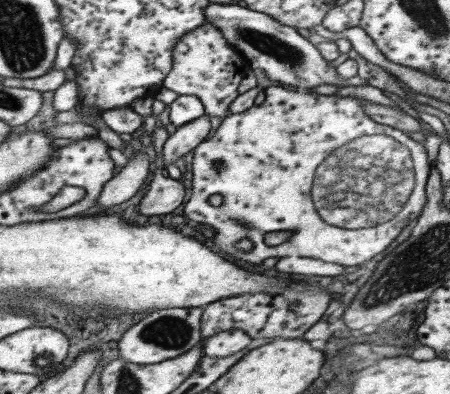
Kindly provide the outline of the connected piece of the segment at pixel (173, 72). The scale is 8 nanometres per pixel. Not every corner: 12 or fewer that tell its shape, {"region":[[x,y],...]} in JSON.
{"region":[[210,24],[182,35],[162,86],[226,118],[249,61]]}

